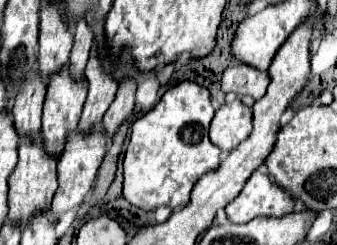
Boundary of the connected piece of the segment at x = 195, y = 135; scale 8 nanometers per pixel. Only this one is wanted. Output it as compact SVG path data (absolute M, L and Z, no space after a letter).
M182 81L170 87L154 109L136 119L124 153L122 193L126 201L144 211L188 205L194 183L220 165L220 149L208 139L212 117L214 107L210 103L210 91L198 83Z

